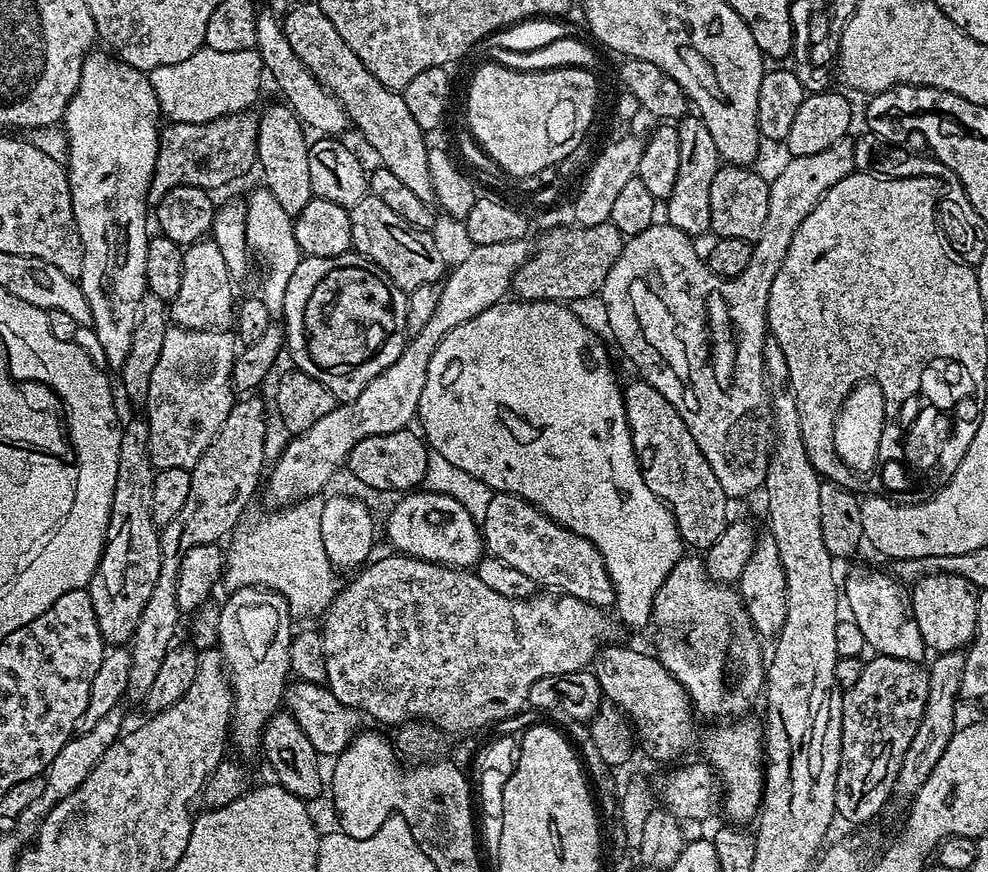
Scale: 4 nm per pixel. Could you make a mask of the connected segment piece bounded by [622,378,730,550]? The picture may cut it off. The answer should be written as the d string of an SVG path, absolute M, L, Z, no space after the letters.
M636 378L633 384L625 383L622 395L628 429L632 431L632 448L646 486L662 494L689 549L707 550L714 546L730 523L730 497L722 490L718 478L714 478L714 470L710 470L710 462L706 462L702 450L698 450L698 442L694 442L690 430L686 430L686 422L682 422L678 410L666 402L663 394L642 378Z

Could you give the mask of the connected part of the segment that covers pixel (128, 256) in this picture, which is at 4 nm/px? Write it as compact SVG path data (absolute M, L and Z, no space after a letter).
M93 50L85 56L84 65L80 70L80 81L64 111L62 127L68 133L66 171L72 195L74 222L84 251L82 274L78 277L80 289L82 294L86 294L86 302L90 304L91 328L98 336L107 367L118 370L122 362L126 362L126 354L130 354L130 338L134 334L138 306L145 303L148 292L146 282L146 246L150 239L148 192L150 193L152 188L154 166L160 153L162 113L147 75L134 66L116 59L115 55L104 52Z

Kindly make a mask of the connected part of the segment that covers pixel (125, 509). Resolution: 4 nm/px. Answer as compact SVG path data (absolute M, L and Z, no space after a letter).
M147 419L132 420L122 427L122 446L118 446L118 478L114 486L114 502L110 514L108 539L104 553L92 575L87 590L90 602L94 602L94 618L98 618L98 630L105 645L124 646L131 641L146 598L158 582L160 569L160 534L152 520L150 498L154 494L154 478L157 469L150 462L150 430Z

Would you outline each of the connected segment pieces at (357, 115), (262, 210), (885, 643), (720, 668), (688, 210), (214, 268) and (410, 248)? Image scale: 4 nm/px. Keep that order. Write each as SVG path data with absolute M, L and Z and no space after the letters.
M301 2L289 12L283 13L282 23L286 42L290 42L294 54L298 54L298 58L302 58L302 66L306 66L306 70L310 70L310 74L314 74L314 78L318 78L318 82L325 90L331 92L334 98L338 98L338 102L346 110L348 119L354 128L364 135L365 142L376 151L376 156L380 159L377 161L382 167L390 170L390 174L395 174L420 201L426 202L430 206L435 205L436 195L434 194L434 184L430 182L430 160L428 158L430 144L429 141L424 141L425 129L420 128L418 122L414 122L403 95L397 89L382 86L382 82L378 82L378 78L374 78L374 74L370 74L370 70L366 70L366 66L362 66L362 58L358 58L358 54L354 54L354 50L350 50L350 46L346 46L342 34L338 34L338 30L334 30L334 22L330 22L330 18L326 18L326 14L322 14L319 3Z
M260 186L257 192L252 192L246 196L246 242L253 253L260 255L260 260L264 263L264 289L262 295L266 306L273 314L279 313L284 307L284 295L286 294L286 282L290 282L290 274L298 270L298 262L302 258L302 253L298 242L294 238L292 230L293 217L278 206L278 198L270 194L268 189Z
M856 568L848 576L848 581L843 581L842 596L848 599L848 608L850 619L853 624L858 626L858 630L862 630L862 638L865 645L873 653L889 656L890 658L902 658L903 660L923 661L926 655L924 647L924 639L922 638L922 630L918 630L918 622L914 622L914 610L912 609L911 591L901 581L897 580L895 575L888 574L886 576L882 572L871 572L868 568Z
M685 555L676 563L674 570L670 570L666 582L662 582L658 594L652 600L651 623L654 626L656 624L657 630L660 631L660 637L657 638L656 649L654 649L655 655L660 661L660 665L683 686L684 692L688 695L688 699L694 705L697 713L709 712L712 716L724 716L720 718L740 718L747 713L744 711L746 711L756 699L758 701L761 699L766 687L766 652L760 649L760 643L762 643L761 637L758 635L756 628L752 624L752 620L748 616L747 610L744 608L744 601L741 600L739 591L737 591L735 587L729 586L727 583L717 583L715 580L712 580L705 571L705 561L701 559L699 555Z
M685 114L676 124L678 130L678 178L674 182L674 190L670 190L666 207L668 207L667 223L682 230L687 236L699 238L710 229L710 186L714 182L714 174L722 167L718 148L707 130L706 122L697 114Z
M205 238L187 245L182 258L182 286L178 286L178 294L170 302L170 320L173 325L189 330L224 330L234 320L234 299L232 300L234 281L230 270L226 270L226 261L218 251L218 242Z
M371 194L364 196L348 209L350 238L360 255L378 265L402 291L410 293L418 286L435 285L445 275L444 256L431 231L410 226L386 202Z

